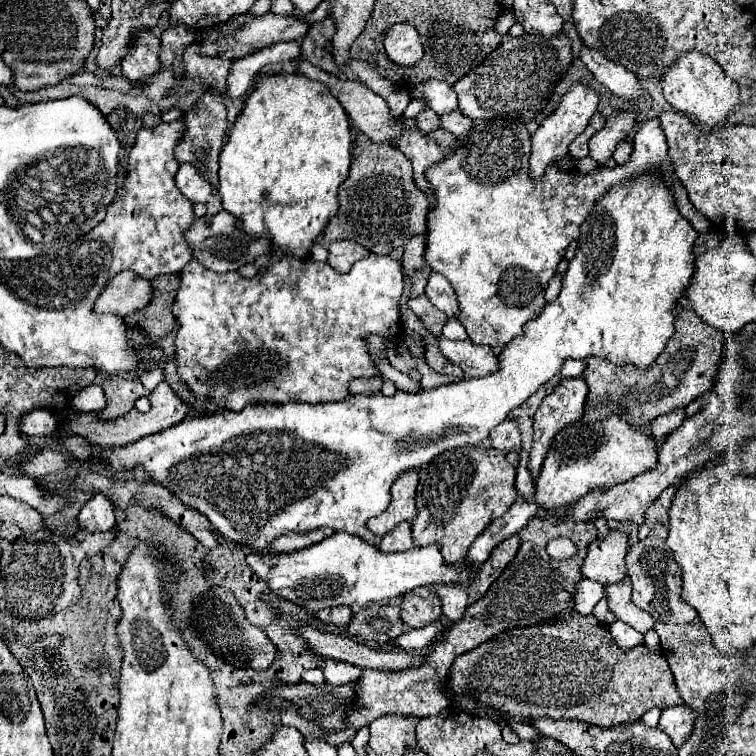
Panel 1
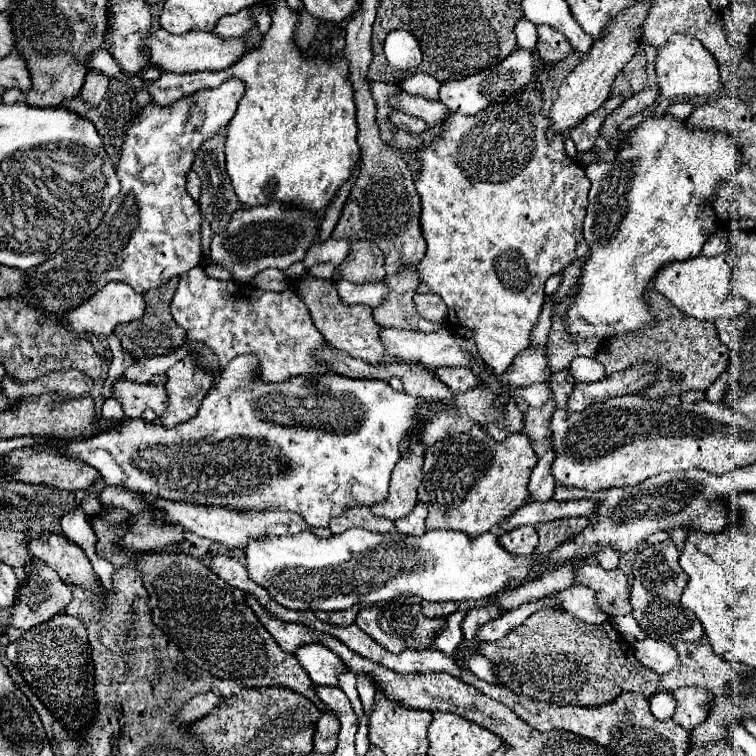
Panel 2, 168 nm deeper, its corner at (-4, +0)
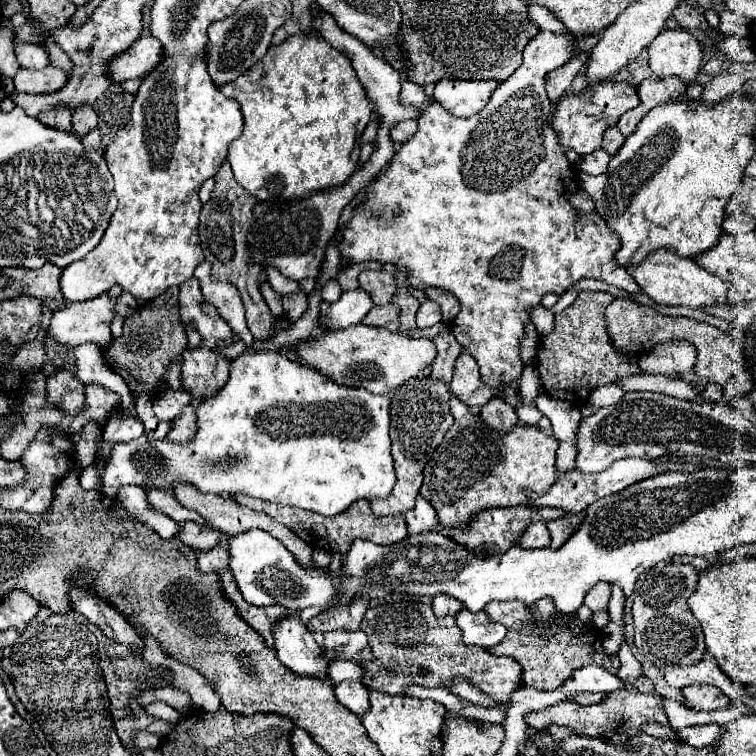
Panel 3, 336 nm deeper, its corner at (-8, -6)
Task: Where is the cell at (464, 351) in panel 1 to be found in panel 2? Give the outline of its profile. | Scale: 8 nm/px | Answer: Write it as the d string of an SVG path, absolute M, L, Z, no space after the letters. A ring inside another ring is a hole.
M379 328L381 344L385 346L385 352L395 362L407 362L407 364L423 364L427 368L441 368L441 366L471 366L471 360L463 348L459 348L457 336L451 334L451 330L439 330L439 332L415 332L415 330L399 330L399 328Z

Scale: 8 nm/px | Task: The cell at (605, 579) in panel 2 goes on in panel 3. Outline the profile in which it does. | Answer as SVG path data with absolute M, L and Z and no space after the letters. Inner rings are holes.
M599 582L585 594L583 604L589 606L593 612L607 612L609 596L611 596L611 586L605 582Z

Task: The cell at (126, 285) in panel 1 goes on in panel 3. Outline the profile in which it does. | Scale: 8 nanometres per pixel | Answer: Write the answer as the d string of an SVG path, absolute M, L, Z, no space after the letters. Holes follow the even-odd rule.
M105 292L105 294L101 294L93 300L67 304L65 308L55 310L51 326L49 326L49 336L55 338L57 342L65 344L65 346L79 346L79 344L85 344L85 342L93 342L101 350L105 350L111 342L111 320L115 316L129 318L129 316L135 316L137 312L139 312L139 304L137 304L135 296L131 296L129 292L121 292L121 296L117 296L115 300Z

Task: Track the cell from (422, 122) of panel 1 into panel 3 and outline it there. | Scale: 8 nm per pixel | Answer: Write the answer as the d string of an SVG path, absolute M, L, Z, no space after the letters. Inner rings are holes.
M403 120L403 122L399 122L397 126L393 126L393 130L391 130L391 138L395 140L395 142L405 142L405 140L409 140L409 138L413 138L417 134L417 122L415 120Z

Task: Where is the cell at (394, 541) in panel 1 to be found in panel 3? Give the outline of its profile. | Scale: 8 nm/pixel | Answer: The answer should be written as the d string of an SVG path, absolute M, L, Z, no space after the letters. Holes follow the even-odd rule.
M417 496L415 508L409 510L409 514L403 516L409 528L409 534L421 534L421 532L431 532L437 530L439 522L437 522L437 514L433 510L433 506L429 506L429 502L421 496Z

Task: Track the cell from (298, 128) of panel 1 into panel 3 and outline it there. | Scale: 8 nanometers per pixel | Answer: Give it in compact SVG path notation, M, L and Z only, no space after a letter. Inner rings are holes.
M305 34L287 36L287 40L279 46L269 46L267 54L245 74L223 84L219 90L241 104L245 124L241 136L231 142L227 160L237 184L241 184L257 200L289 202L313 192L333 190L343 186L357 170L357 160L351 156L357 144L357 126L361 126L363 132L373 106L369 106L349 58L329 46L323 38L311 38Z

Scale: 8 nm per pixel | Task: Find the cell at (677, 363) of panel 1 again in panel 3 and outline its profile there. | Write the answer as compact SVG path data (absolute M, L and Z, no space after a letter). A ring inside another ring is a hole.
M615 298L609 308L605 310L605 324L607 324L607 332L609 338L615 346L615 350L619 350L621 354L629 354L629 356L645 356L649 354L655 346L667 344L667 342L691 342L697 350L697 362L695 362L695 376L697 380L693 382L693 386L701 384L719 384L725 386L725 382L739 370L743 356L739 346L731 340L731 336L727 332L721 332L719 328L707 324L707 322L697 322L693 318L685 318L685 316L665 316L661 312L657 312L651 306L645 304L637 304L633 300L621 300Z

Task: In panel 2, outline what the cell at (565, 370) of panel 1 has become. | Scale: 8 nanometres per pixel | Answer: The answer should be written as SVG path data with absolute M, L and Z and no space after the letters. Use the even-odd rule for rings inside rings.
M575 358L569 374L575 378L575 382L599 382L603 378L607 378L605 368L601 368L601 364L595 358Z

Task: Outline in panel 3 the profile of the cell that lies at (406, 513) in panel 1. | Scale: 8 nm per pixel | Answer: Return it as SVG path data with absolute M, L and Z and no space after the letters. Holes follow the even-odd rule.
M425 376L421 380L411 378L403 386L393 392L391 402L391 442L393 442L393 458L397 482L389 498L373 500L371 510L375 516L395 516L405 514L415 506L415 498L419 494L423 482L423 468L431 458L437 444L443 440L445 432L453 426L453 416L449 412L449 394L447 386L441 380L433 380Z

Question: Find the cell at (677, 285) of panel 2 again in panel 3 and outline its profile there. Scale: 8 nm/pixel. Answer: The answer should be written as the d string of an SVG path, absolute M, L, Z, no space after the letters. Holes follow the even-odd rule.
M657 250L657 254L651 254L649 258L645 258L645 262L641 262L641 266L635 266L629 272L641 286L641 290L663 306L689 306L697 310L727 304L727 282L723 278L699 266L697 260L679 258L671 250Z

